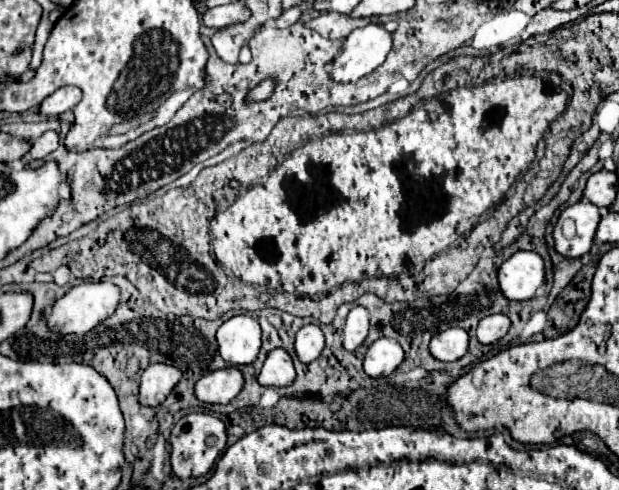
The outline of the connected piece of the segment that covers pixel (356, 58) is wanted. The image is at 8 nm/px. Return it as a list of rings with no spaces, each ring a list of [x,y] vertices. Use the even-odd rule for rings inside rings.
[[[368,24],[354,30],[336,60],[332,62],[332,78],[336,82],[356,82],[362,76],[376,70],[388,56],[392,48],[392,34],[380,24]]]

